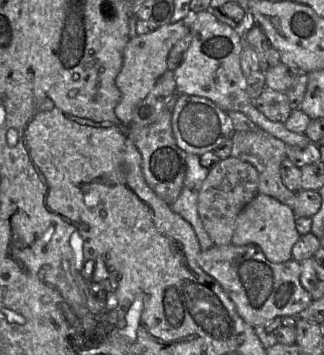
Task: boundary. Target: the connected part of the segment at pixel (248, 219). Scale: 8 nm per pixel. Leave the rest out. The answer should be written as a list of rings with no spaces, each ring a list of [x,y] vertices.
[[[258,193],[239,213],[234,225],[231,244],[258,245],[265,257],[273,263],[292,259],[292,248],[301,236],[295,227],[296,216],[292,208],[268,195]]]

